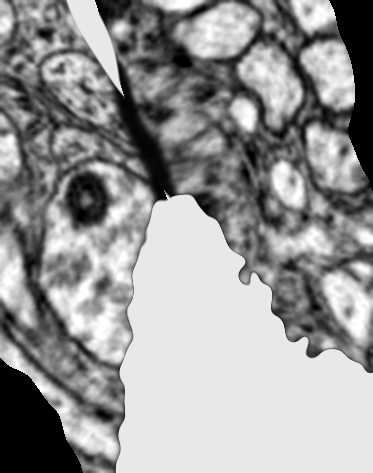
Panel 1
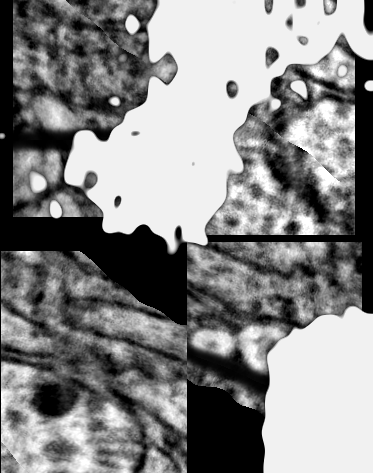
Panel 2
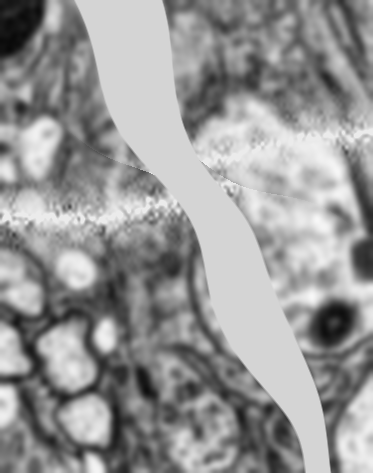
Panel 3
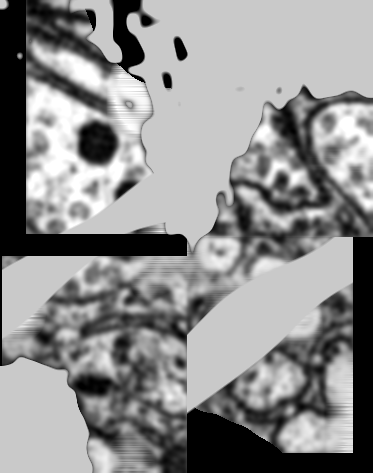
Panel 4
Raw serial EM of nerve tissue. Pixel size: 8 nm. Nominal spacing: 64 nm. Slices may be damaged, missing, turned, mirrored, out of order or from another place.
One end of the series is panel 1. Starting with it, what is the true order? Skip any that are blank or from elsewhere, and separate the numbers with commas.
1, 3, 4, 2

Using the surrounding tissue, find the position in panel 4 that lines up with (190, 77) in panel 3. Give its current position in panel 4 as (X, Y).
(258, 137)

